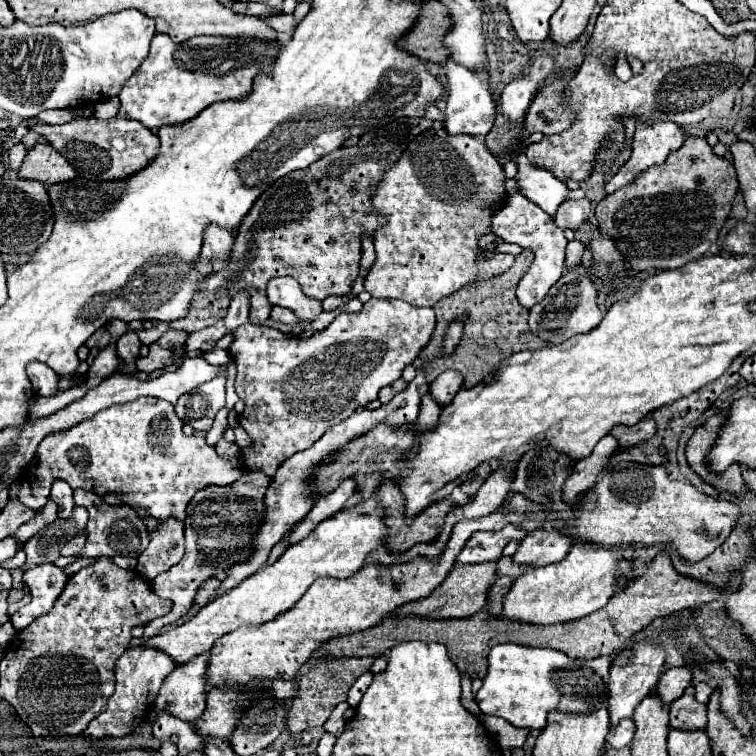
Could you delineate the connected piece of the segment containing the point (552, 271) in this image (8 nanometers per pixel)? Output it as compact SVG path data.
M521 193L511 195L507 205L493 215L491 227L493 227L493 233L497 237L501 237L505 243L517 243L523 249L531 249L533 255L535 255L533 257L533 267L529 267L529 271L521 277L521 281L517 285L517 299L519 299L519 303L523 307L531 309L535 303L541 303L545 299L549 289L565 273L567 239L563 235L563 229L559 229L555 225L553 217L549 217L541 207L537 207L533 201L529 201Z

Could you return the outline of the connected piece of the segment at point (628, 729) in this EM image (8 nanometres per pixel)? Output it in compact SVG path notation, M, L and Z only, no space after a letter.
M621 719L619 725L615 725L615 731L609 733L611 739L607 739L607 743L615 749L627 747L635 735L635 723L631 719Z

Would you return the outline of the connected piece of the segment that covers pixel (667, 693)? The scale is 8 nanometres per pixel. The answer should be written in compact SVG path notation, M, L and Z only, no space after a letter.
M671 667L661 675L659 683L653 687L653 693L659 693L661 701L665 705L671 705L677 697L681 697L685 693L689 683L691 683L689 667Z

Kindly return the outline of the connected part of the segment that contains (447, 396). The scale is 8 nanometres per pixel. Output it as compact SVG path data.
M445 371L431 383L429 393L435 395L441 407L445 407L453 401L453 397L461 387L463 387L463 375L459 375L459 371Z

